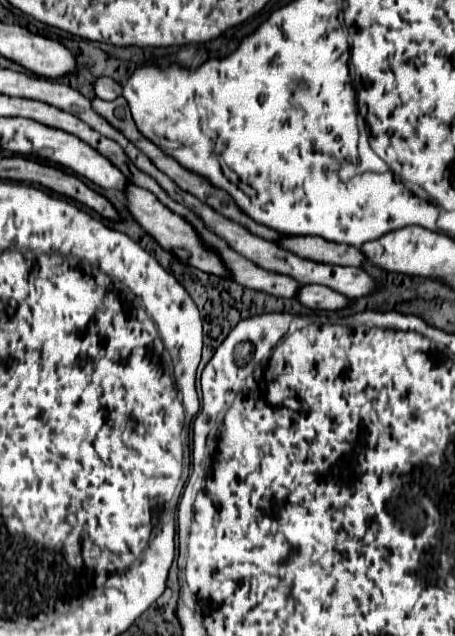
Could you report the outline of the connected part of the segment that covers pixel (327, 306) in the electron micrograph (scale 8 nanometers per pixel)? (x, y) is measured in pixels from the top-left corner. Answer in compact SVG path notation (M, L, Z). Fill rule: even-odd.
M305 285L303 289L299 289L297 299L305 307L319 311L339 311L351 303L351 299L347 299L345 295L323 285Z

